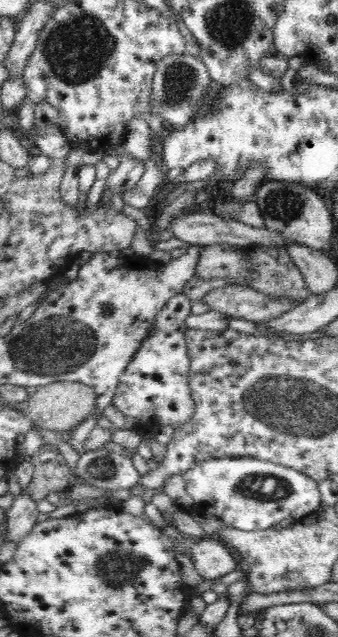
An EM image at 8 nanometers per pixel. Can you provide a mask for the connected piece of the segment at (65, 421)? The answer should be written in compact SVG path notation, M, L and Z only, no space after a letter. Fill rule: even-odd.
M56 382L38 387L38 391L29 398L27 405L28 416L34 423L48 430L61 432L75 428L95 410L95 389L84 383Z

